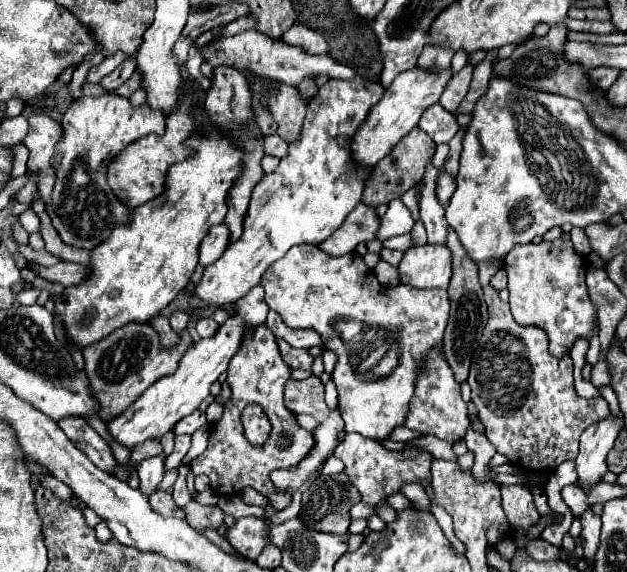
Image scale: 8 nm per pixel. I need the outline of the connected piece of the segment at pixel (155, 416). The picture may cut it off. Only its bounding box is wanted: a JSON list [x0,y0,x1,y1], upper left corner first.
[107,284,269,450]

